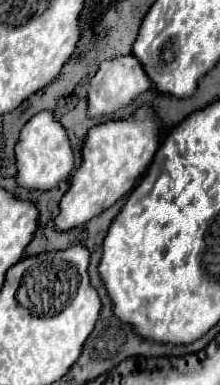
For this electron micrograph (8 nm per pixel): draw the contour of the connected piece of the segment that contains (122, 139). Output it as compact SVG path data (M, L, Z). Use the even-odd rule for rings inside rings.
M148 108L136 110L130 118L108 120L92 126L82 146L82 164L72 172L70 188L60 200L60 212L54 218L56 230L80 226L128 194L150 166L158 150L158 130L160 124Z

